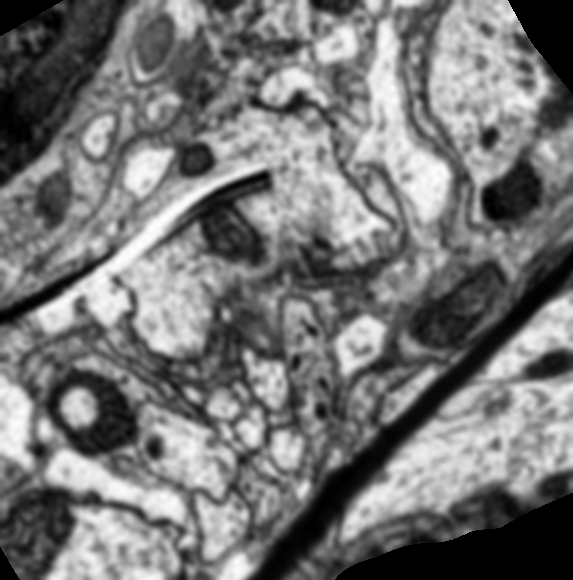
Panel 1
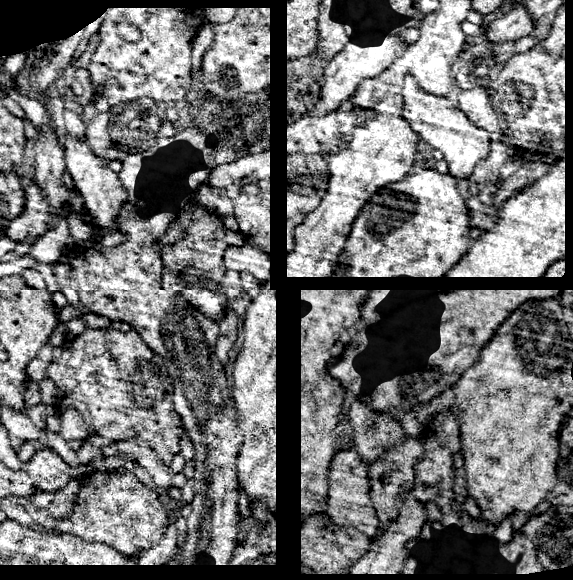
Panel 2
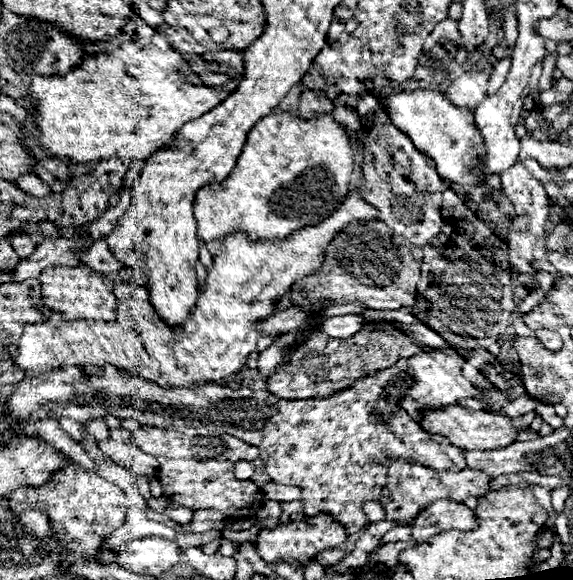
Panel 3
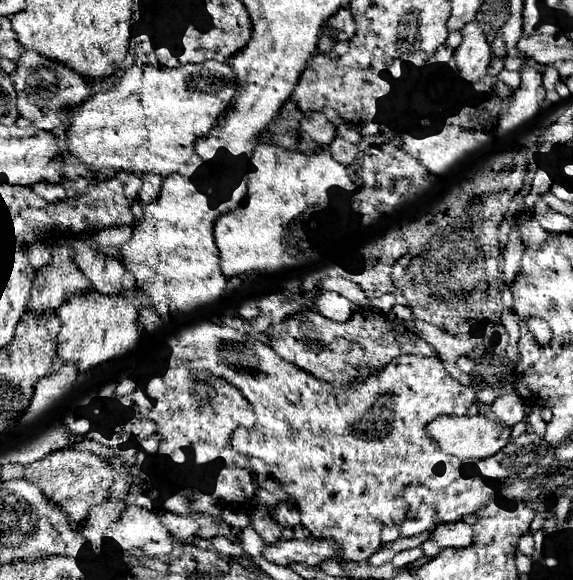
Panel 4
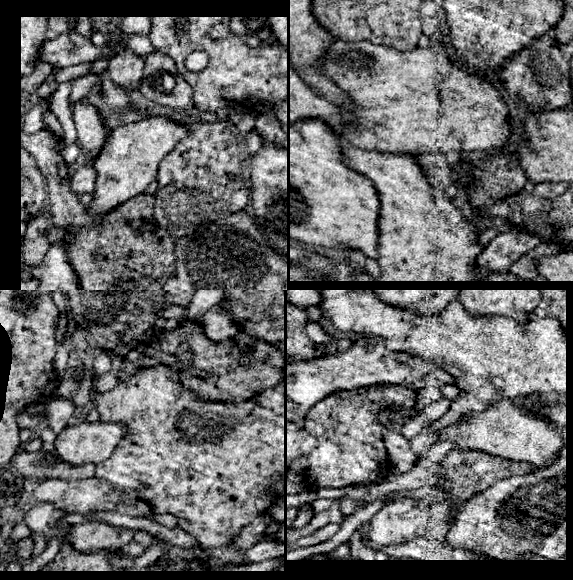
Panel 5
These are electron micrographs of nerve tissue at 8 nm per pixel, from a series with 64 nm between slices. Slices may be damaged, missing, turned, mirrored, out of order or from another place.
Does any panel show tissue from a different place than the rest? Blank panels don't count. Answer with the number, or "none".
1

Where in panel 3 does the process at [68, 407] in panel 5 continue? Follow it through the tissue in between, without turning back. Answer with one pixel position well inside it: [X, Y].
[523, 404]

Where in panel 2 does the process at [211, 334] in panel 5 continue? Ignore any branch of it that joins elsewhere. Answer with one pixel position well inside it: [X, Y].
[245, 256]

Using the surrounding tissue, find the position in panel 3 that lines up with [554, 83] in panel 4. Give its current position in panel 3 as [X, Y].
[547, 62]

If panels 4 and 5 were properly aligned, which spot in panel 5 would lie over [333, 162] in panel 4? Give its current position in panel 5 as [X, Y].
[261, 146]

